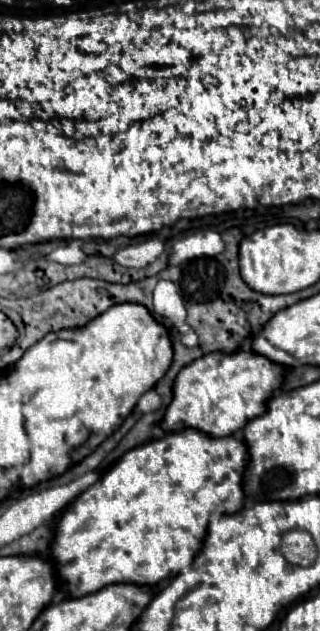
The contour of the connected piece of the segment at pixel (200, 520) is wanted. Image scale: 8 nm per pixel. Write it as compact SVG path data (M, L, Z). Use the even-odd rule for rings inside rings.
M195 428L169 432L159 440L129 450L103 478L69 502L55 526L51 550L63 586L73 598L79 598L109 584L131 582L155 586L181 574L193 562L197 550L201 550L201 542L205 542L209 514L233 514L243 508L245 490L241 482L245 482L245 462L249 462L245 442L235 436L213 438Z

